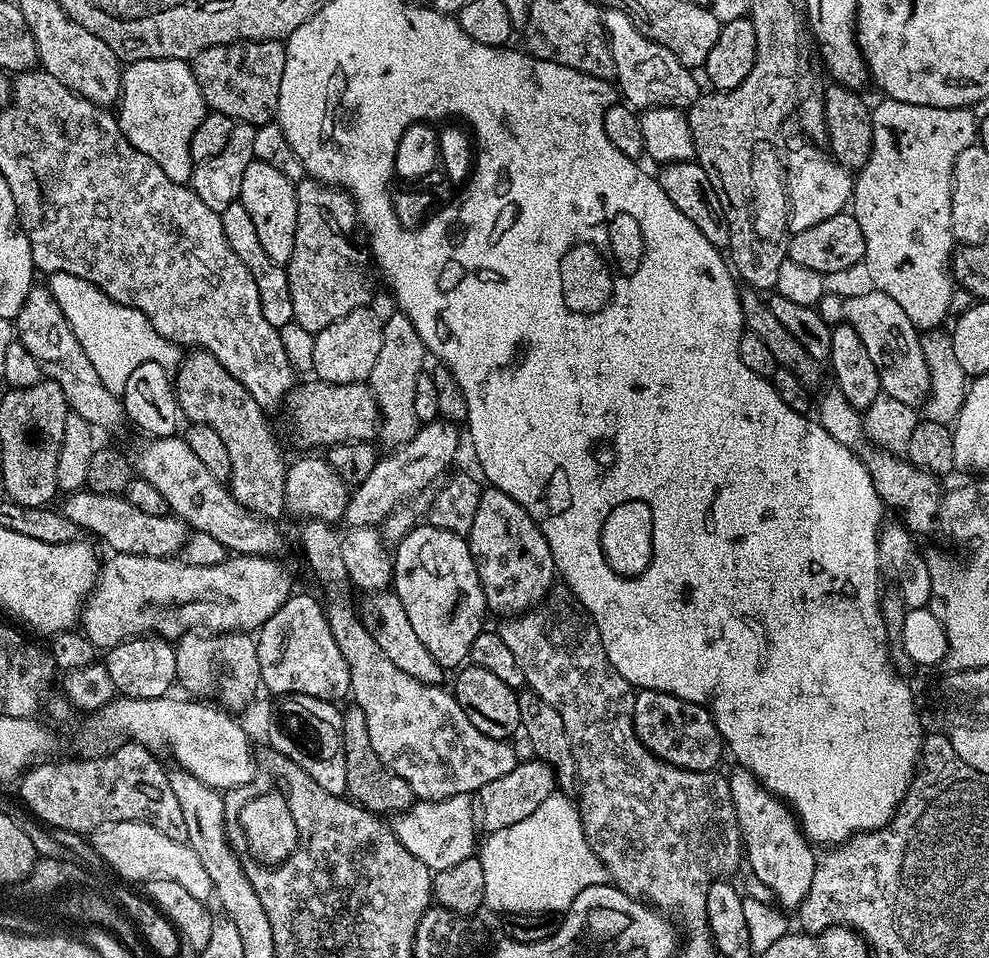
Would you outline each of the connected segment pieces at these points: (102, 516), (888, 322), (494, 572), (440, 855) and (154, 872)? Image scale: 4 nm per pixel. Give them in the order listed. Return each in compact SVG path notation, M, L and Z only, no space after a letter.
M91 490L73 492L62 505L65 516L74 522L77 529L89 528L96 536L101 536L116 554L134 554L135 556L163 556L172 558L183 549L190 535L190 529L183 520L165 514L145 514L142 510L130 506L123 495L107 496Z
M875 290L860 292L857 296L839 296L829 291L818 305L822 318L829 324L849 324L858 330L862 338L862 346L866 346L870 358L874 358L881 381L892 380L891 391L906 394L906 400L913 406L920 406L928 399L930 390L930 370L926 366L926 358L920 345L921 333L906 318L906 313L894 298Z
M491 486L481 491L478 515L466 539L476 563L485 605L491 611L493 608L500 618L529 612L553 587L557 571L550 546L546 546L546 538L534 518L530 518L530 514L526 514L510 494L502 494L502 490Z
M452 796L448 800L420 800L395 817L394 831L398 842L410 850L433 873L455 866L477 847L478 816L468 796Z
M136 820L110 822L98 826L91 833L92 848L121 876L124 880L173 880L182 882L194 898L205 902L213 899L210 874L206 874L206 866L198 862L198 854L187 842L166 838L153 824L140 824Z

